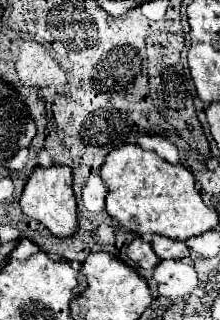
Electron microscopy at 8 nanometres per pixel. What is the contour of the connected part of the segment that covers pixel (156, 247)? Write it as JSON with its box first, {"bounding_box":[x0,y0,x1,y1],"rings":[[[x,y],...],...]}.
{"bounding_box":[153,235,189,259],"rings":[[[153,235],[153,251],[159,255],[159,259],[183,259],[189,255],[189,249],[185,241],[175,241],[163,235]]]}

